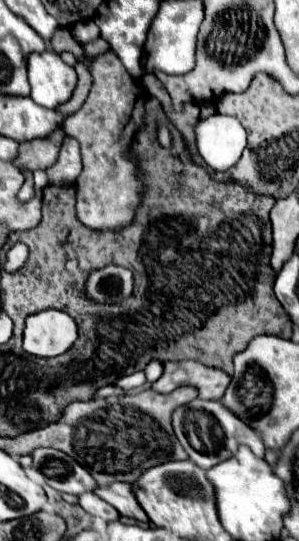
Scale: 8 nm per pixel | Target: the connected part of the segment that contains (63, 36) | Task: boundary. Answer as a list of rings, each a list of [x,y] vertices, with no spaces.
[[[57,28],[57,32],[55,32],[55,36],[53,36],[51,44],[53,44],[53,50],[55,50],[55,52],[71,50],[73,54],[83,54],[81,44],[77,44],[77,42],[71,38],[71,34],[69,34],[65,28]]]

